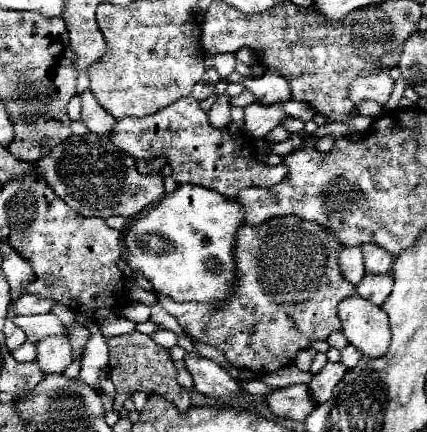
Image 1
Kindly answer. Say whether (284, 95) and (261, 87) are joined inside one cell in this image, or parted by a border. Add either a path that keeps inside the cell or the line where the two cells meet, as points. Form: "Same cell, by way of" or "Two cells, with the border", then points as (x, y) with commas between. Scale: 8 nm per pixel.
Same cell, by way of (274, 83)

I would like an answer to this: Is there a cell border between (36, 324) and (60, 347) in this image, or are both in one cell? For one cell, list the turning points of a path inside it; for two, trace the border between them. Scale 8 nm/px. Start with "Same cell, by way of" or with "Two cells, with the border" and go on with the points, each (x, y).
Two cells, with the border (36, 344), (38, 344), (44, 337), (67, 333)

